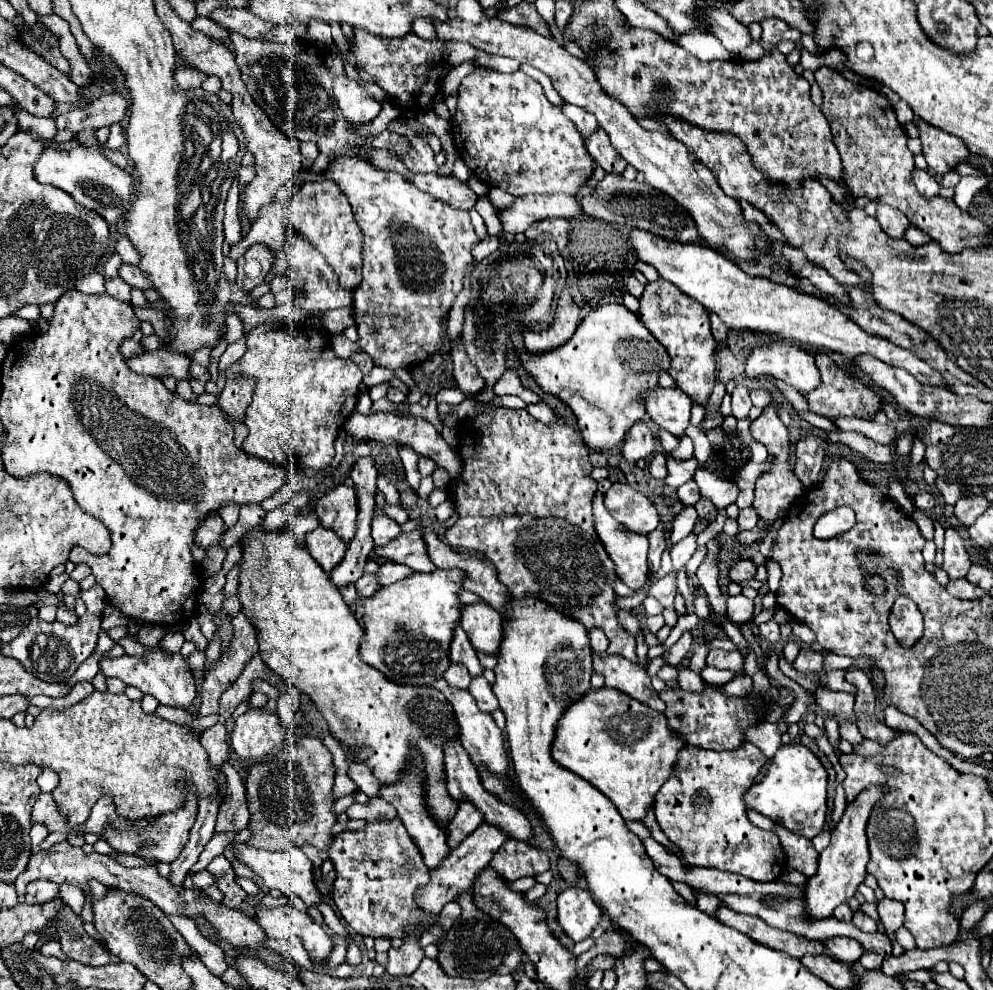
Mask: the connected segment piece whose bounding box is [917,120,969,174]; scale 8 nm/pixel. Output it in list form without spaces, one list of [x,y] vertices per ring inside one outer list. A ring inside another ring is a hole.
[[[917,120],[917,128],[927,166],[937,174],[953,170],[955,164],[969,156],[969,150],[961,138],[955,138],[953,134],[947,134],[945,130],[939,130],[923,120]]]

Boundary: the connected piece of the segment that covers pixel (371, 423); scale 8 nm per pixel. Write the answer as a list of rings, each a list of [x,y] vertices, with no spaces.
[[[353,410],[349,420],[345,422],[345,430],[359,440],[379,440],[379,442],[385,442],[385,444],[407,444],[415,452],[435,460],[437,466],[443,466],[453,480],[459,478],[459,470],[463,468],[463,460],[459,458],[459,452],[455,452],[455,448],[447,446],[445,440],[437,434],[435,426],[431,422],[423,420],[423,418],[399,416],[399,414],[393,414],[393,412],[375,412],[375,414],[369,414],[369,416],[363,416],[357,410]]]

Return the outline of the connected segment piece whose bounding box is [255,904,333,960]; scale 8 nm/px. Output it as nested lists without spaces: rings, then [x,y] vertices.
[[[289,904],[277,908],[257,908],[255,920],[263,926],[269,938],[299,936],[313,960],[323,960],[333,948],[329,934],[315,924],[307,912],[299,912]]]

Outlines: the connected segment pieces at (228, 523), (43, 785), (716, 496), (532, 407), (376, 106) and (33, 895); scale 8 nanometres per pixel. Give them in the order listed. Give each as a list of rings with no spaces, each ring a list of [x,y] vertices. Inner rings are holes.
[[[228,504],[227,506],[224,506],[219,510],[219,515],[221,516],[225,527],[227,529],[231,528],[231,526],[234,526],[238,520],[239,517],[239,511],[240,506],[237,506],[236,504]]]
[[[49,768],[41,770],[41,774],[39,774],[39,788],[41,788],[41,792],[53,792],[57,784],[59,784],[59,778],[55,776],[53,770],[49,770]]]
[[[703,468],[695,472],[693,480],[697,482],[701,496],[709,498],[717,508],[725,508],[737,500],[737,484],[733,480],[721,480]]]
[[[529,404],[529,406],[527,406],[527,412],[529,412],[535,420],[539,420],[539,422],[543,422],[543,424],[547,424],[547,426],[553,426],[553,424],[559,424],[559,422],[561,422],[561,418],[559,418],[547,404]]]
[[[347,76],[333,78],[333,94],[339,110],[345,114],[349,122],[357,124],[369,122],[381,110],[381,104],[373,100],[361,86],[357,86],[357,82],[349,80]]]
[[[39,880],[39,882],[31,882],[27,886],[25,902],[27,904],[41,904],[41,902],[49,902],[49,900],[53,900],[57,896],[59,896],[59,888],[53,882]]]

